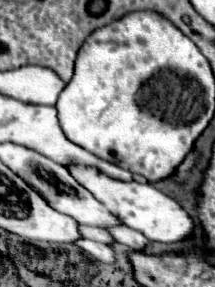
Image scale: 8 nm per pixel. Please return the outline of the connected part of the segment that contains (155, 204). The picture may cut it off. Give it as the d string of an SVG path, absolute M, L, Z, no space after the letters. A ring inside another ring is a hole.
M72 166L68 170L86 190L92 192L92 196L96 200L100 200L106 208L110 208L112 214L122 218L122 222L126 226L142 232L148 240L172 244L172 242L182 242L194 234L196 226L194 226L194 220L190 218L190 214L176 200L162 194L152 184L138 184L134 180L132 182L120 182L120 180L108 178L100 170L84 168L84 166Z

